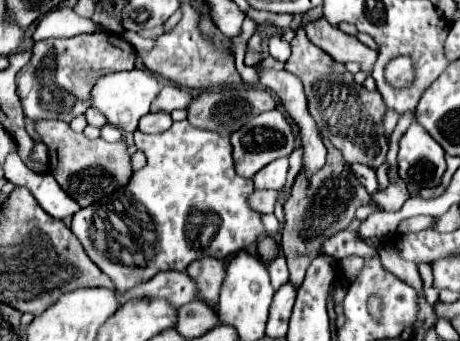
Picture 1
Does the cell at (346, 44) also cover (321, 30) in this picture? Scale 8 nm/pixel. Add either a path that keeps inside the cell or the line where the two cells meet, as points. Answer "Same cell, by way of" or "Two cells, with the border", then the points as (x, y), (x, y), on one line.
Same cell, by way of (334, 35)

